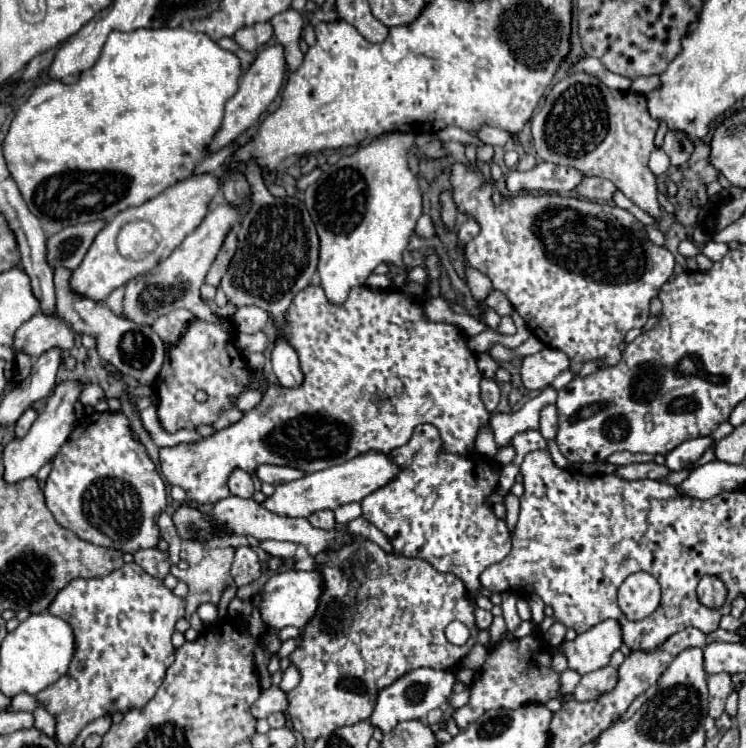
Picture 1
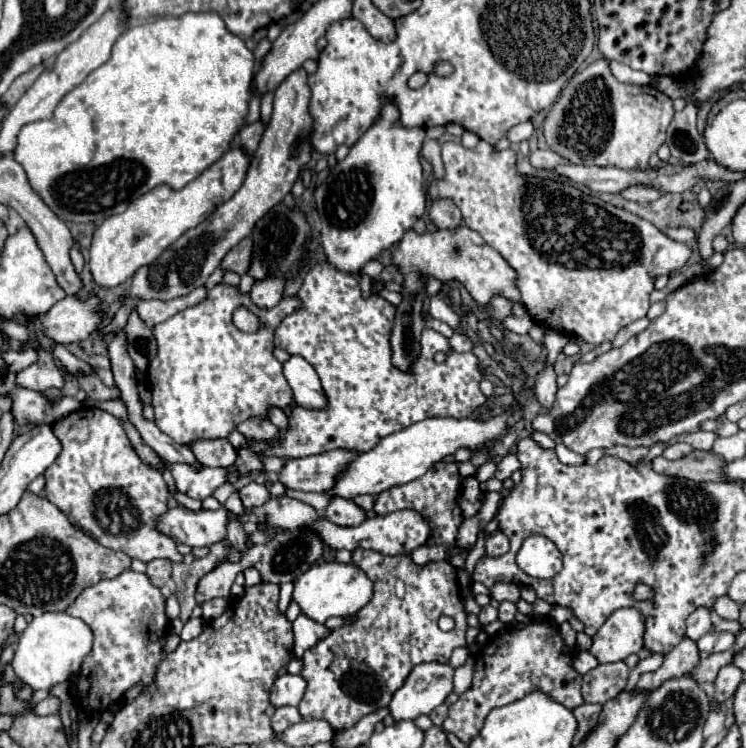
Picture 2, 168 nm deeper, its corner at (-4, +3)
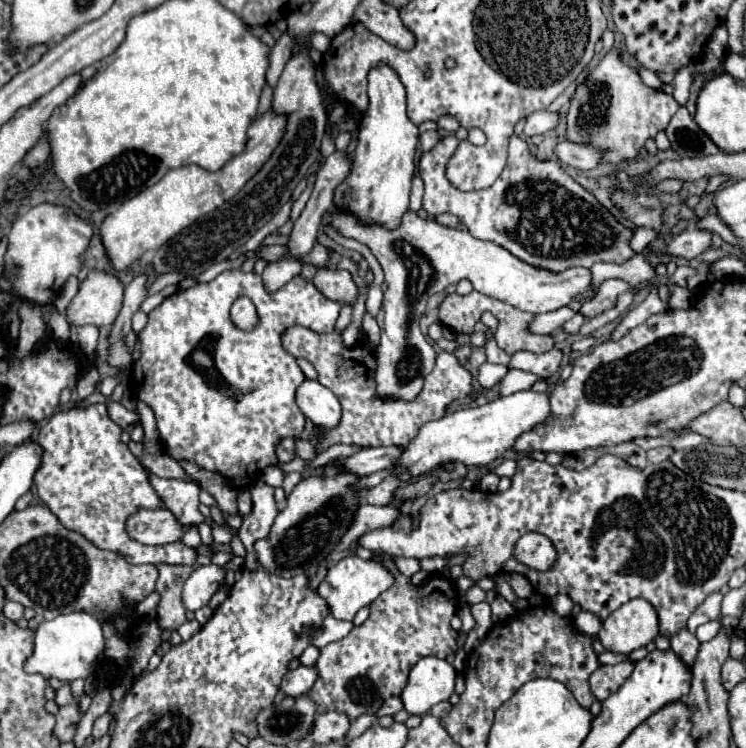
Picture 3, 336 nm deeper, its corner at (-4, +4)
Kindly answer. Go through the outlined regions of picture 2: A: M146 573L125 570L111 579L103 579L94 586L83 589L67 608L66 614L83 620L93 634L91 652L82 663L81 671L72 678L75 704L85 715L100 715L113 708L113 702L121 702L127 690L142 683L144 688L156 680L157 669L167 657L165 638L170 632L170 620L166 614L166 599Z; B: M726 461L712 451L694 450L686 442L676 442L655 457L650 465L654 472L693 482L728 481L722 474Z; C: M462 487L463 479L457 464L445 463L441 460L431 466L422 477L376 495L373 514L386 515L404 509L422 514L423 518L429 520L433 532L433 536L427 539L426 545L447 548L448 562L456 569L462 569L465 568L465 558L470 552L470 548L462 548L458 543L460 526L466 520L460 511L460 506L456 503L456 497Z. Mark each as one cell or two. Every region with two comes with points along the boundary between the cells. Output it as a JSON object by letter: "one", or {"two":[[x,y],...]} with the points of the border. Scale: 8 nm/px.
{"A":"one","B":{"two":[[694,451],[674,460],[662,455]]},"C":"one"}

